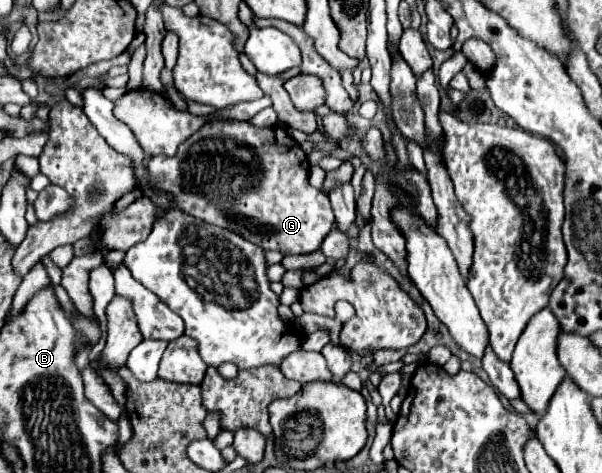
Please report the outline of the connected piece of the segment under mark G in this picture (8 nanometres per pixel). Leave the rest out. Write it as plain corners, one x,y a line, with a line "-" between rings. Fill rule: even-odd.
210,121
186,139
174,157
150,157
148,175
152,185
174,195
174,201
182,211
216,227
238,231
244,239
262,245
264,251
276,249
282,255
318,251
322,239
334,227
334,213
328,195
314,189
308,181
310,163
306,153
294,137
280,127
254,127
248,121
-
226,145
246,145
248,155
226,153
-
246,161
258,161
260,169
252,169

